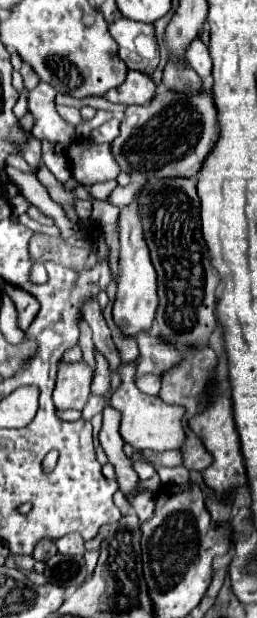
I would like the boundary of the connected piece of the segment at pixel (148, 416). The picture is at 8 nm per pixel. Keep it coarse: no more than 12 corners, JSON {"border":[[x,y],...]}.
{"border":[[136,361],[120,363],[112,405],[134,449],[184,445],[184,407],[134,385]]}

